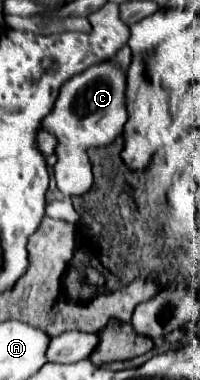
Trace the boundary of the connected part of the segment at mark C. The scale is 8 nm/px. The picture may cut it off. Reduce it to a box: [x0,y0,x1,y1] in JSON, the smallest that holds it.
[42,61,128,199]

